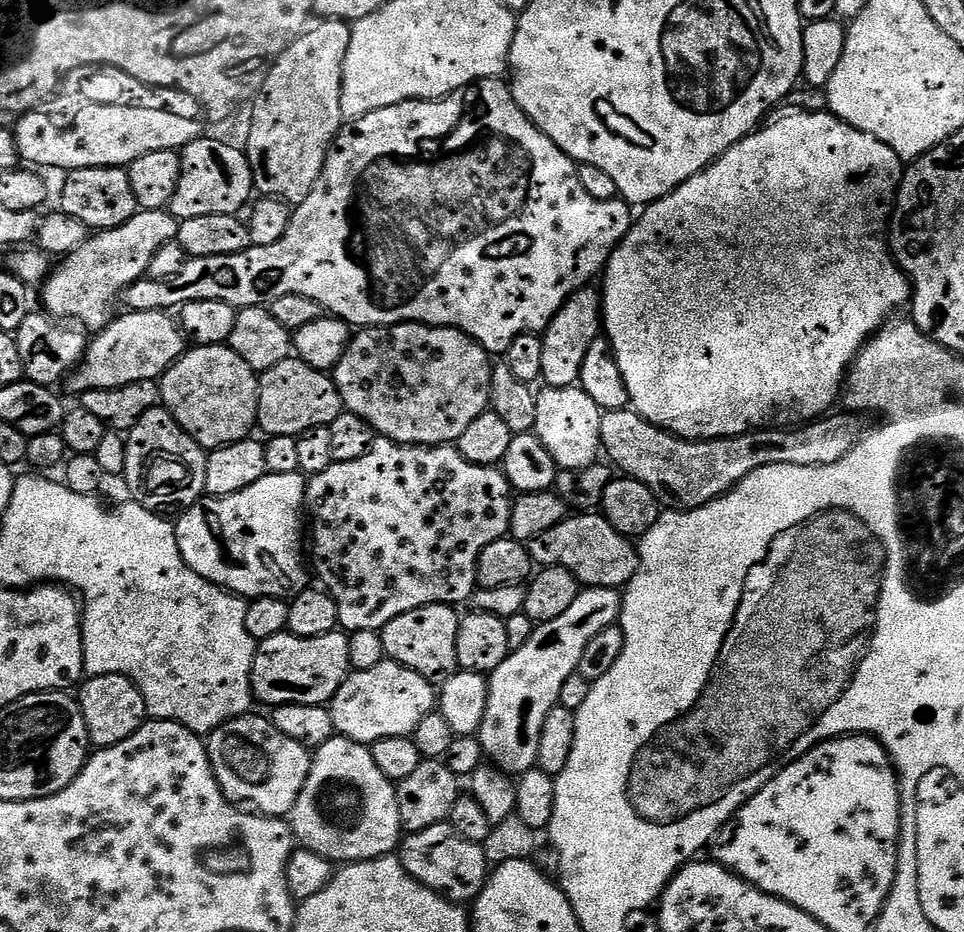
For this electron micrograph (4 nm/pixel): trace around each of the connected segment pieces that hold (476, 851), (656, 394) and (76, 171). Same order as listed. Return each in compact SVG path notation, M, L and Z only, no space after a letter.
M450 822L407 833L398 845L398 855L402 866L418 882L422 882L422 886L461 906L471 905L475 901L490 875L490 863L483 844L462 838Z
M792 112L781 120L776 120L773 124L765 123L757 127L746 138L742 138L726 154L719 156L709 168L704 168L694 178L682 182L670 194L666 194L660 200L647 205L644 212L635 217L630 231L626 238L620 243L619 248L612 252L612 257L608 260L608 267L602 273L604 288L602 287L602 332L608 337L610 346L614 350L614 358L618 362L618 370L622 370L622 382L626 382L628 391L628 402L631 411L636 412L644 420L649 420L654 426L658 426L667 432L673 432L676 436L681 436L684 440L724 440L727 436L741 436L747 432L754 432L762 428L791 428L799 426L805 422L821 419L829 411L828 408L836 399L841 399L842 389L846 383L846 377L856 362L856 357L860 354L860 349L888 323L890 317L900 307L907 305L912 299L912 286L907 276L900 271L900 265L896 263L890 247L890 221L892 210L896 202L896 191L900 189L900 178L902 175L902 161L886 142L878 142L865 132L859 132L854 126L842 122L831 112Z
M127 167L73 168L65 176L68 177L60 188L59 211L70 218L78 218L78 222L82 222L90 230L117 228L130 222L130 218L134 218L141 211L138 198L134 198L134 190L130 187Z

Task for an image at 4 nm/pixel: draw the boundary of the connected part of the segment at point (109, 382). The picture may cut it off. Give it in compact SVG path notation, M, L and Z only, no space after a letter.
M167 311L129 312L117 315L105 328L89 339L84 359L72 369L66 385L75 394L90 390L110 390L130 386L130 382L159 381L160 377L184 355L186 337Z

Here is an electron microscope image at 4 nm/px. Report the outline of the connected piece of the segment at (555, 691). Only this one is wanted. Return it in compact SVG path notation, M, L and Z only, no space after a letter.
M585 587L574 606L549 624L537 624L530 642L522 650L509 652L507 658L488 676L488 701L486 714L478 739L484 747L484 755L495 767L501 768L513 778L536 767L538 738L542 735L542 722L546 714L560 703L562 686L566 678L576 673L582 662L582 650L602 630L613 627L619 621L624 608L619 588Z

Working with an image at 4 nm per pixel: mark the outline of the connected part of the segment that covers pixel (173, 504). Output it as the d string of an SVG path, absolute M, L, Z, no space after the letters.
M163 406L146 410L126 433L126 470L122 477L135 503L161 514L179 513L205 495L208 452Z

